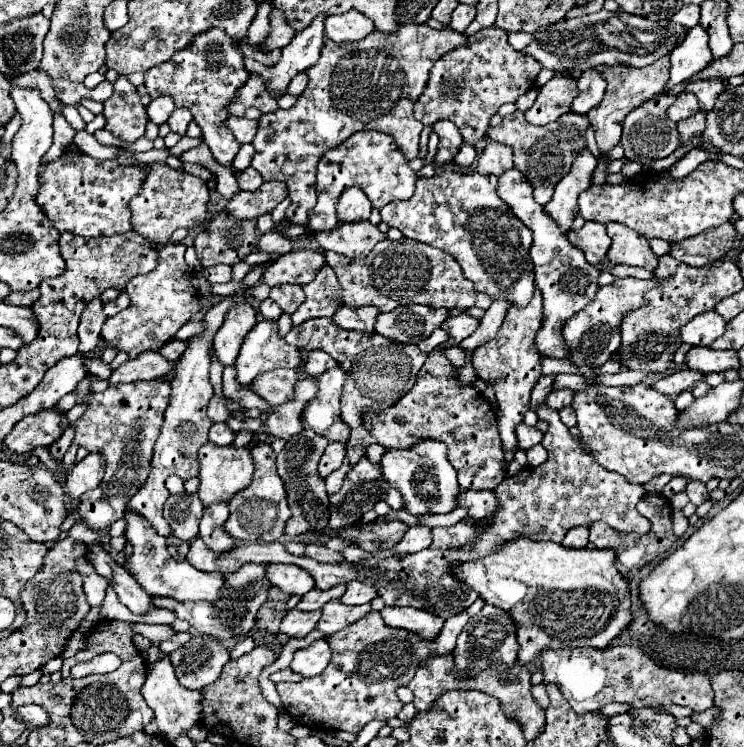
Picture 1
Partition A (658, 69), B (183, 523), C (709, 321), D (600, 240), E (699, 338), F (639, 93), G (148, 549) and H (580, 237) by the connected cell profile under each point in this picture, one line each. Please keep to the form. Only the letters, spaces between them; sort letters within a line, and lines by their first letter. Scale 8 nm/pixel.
A F
B
C E
D H
G

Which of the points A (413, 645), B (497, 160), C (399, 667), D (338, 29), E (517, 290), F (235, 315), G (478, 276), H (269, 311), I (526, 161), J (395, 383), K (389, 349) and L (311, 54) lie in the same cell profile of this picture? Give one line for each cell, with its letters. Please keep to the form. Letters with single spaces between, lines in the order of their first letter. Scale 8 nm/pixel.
A C
B
D
E G
F
H
I
J K
L

